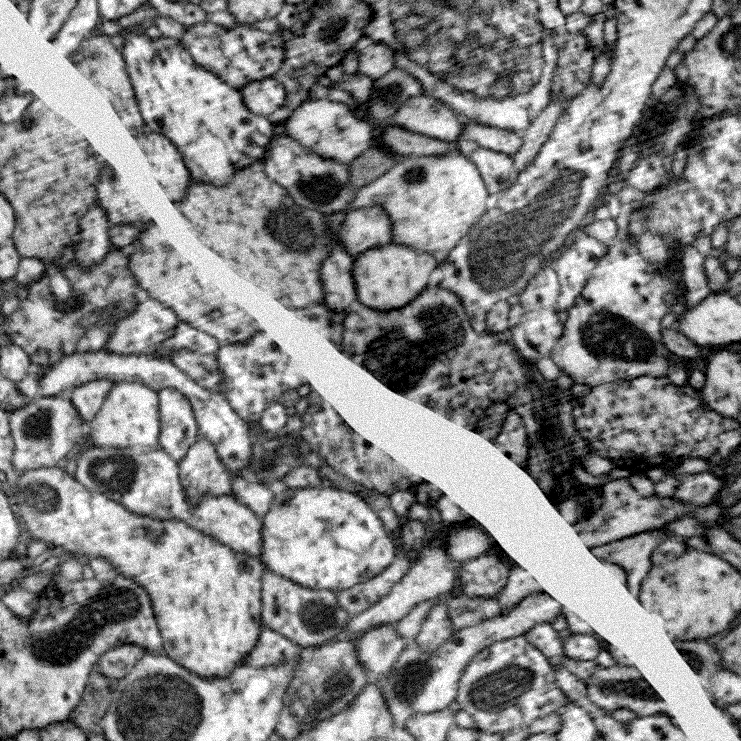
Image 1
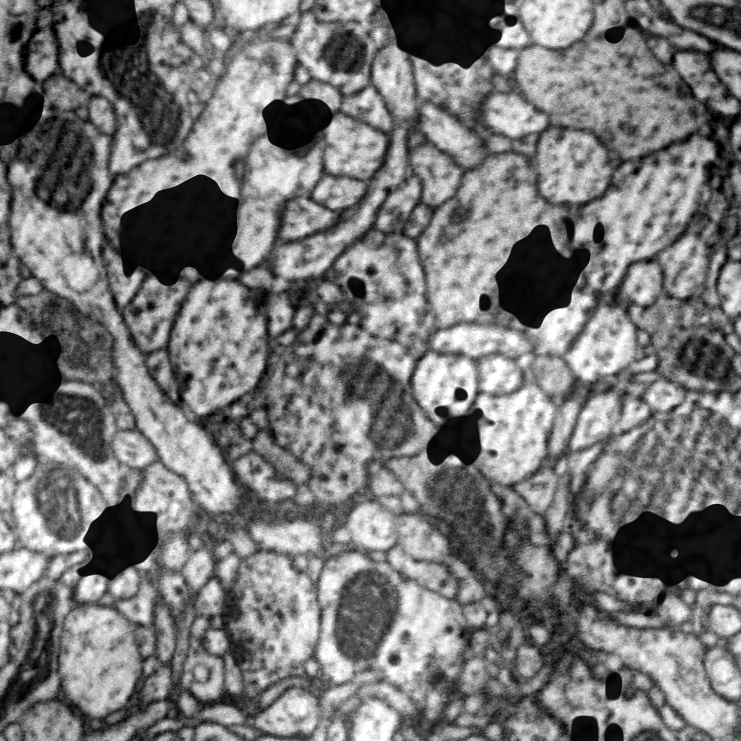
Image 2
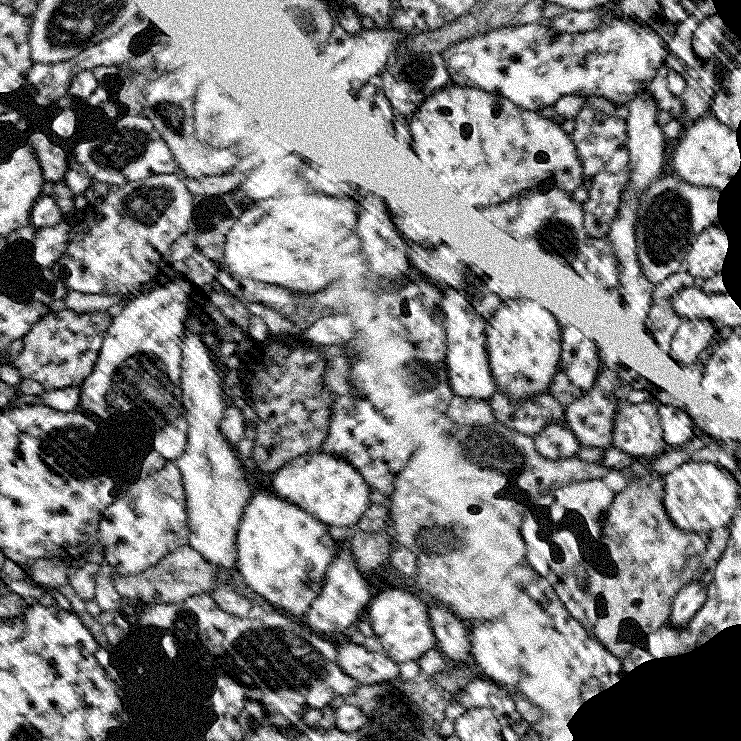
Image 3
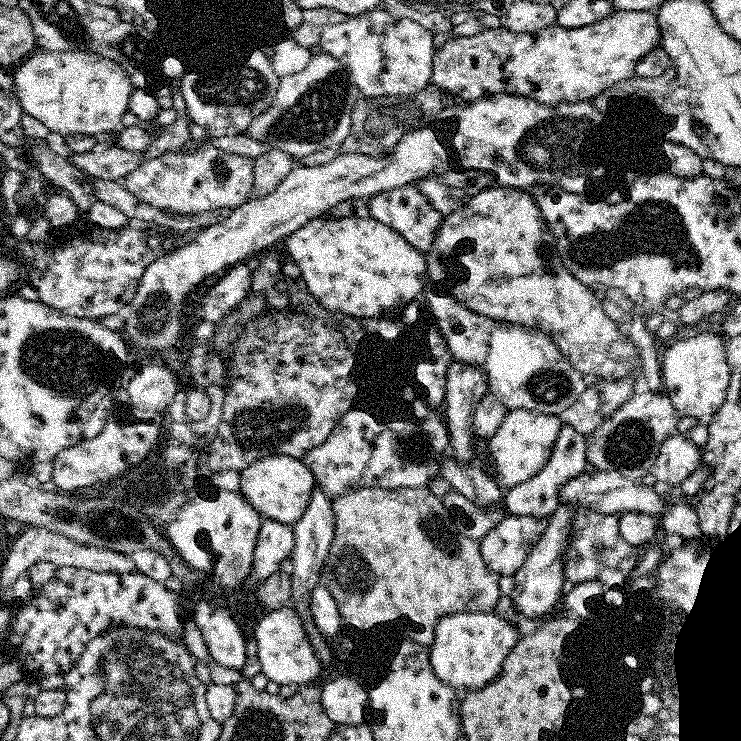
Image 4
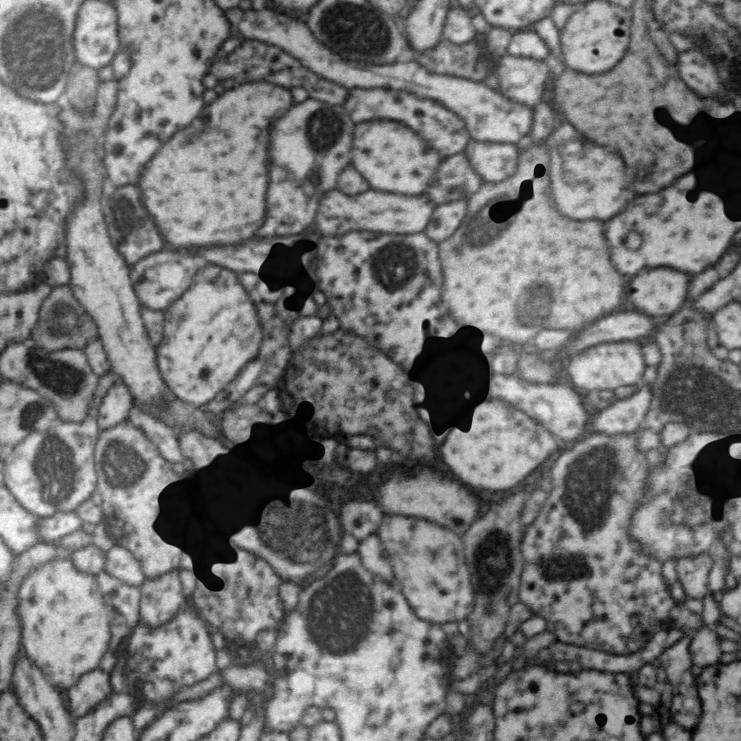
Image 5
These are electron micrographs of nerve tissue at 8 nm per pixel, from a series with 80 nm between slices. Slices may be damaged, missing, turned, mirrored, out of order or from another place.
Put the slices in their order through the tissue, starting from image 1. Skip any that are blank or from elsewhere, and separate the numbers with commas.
1, 2, 4, 5, 3

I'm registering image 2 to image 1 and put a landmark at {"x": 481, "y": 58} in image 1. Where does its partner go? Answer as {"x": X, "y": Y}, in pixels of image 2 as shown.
{"x": 639, "y": 480}

